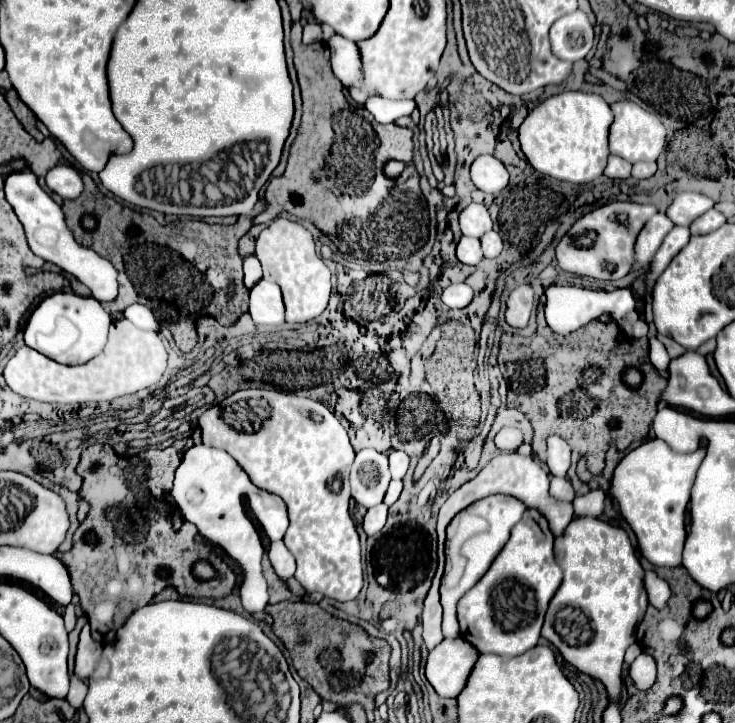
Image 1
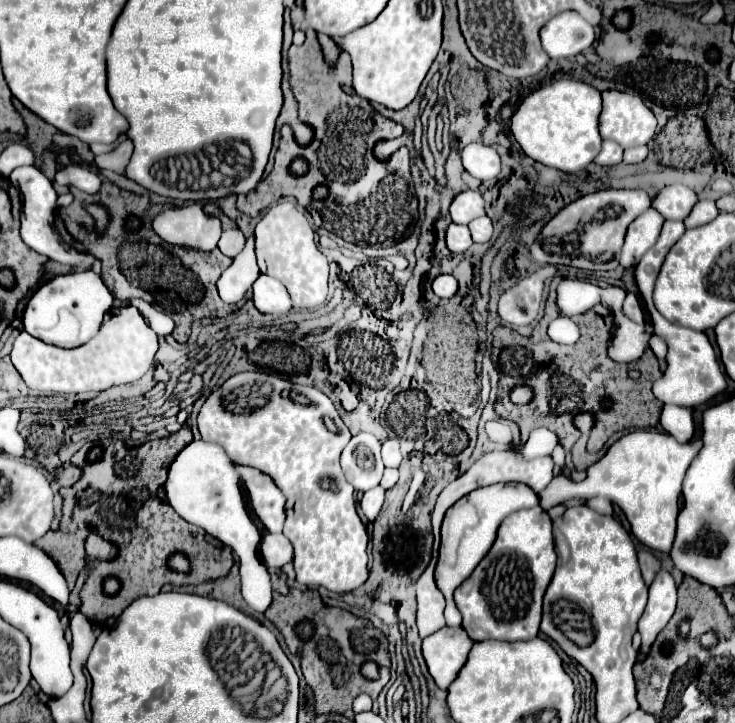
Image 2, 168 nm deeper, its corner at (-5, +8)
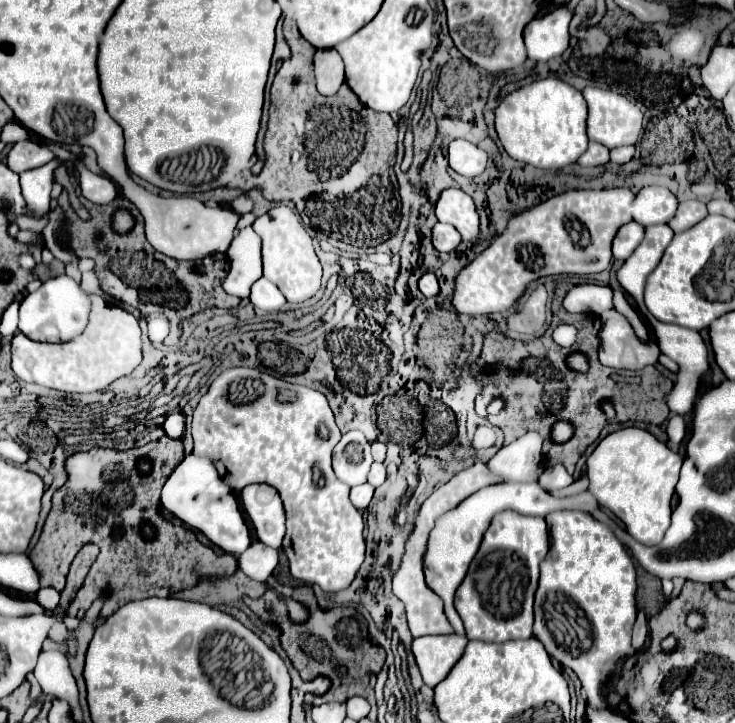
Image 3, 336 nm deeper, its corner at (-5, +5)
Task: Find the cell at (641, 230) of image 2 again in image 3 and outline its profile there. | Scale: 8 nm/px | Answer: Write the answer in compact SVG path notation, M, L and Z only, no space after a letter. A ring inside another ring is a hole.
M634 221L620 227L614 241L612 241L614 259L616 261L626 261L632 255L632 251L638 247L638 243L642 241L642 233L644 233L644 227L634 223Z

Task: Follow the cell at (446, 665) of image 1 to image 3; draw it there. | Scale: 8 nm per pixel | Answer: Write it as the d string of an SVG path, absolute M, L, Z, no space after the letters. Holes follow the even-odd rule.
M456 633L414 639L412 653L416 659L418 671L422 675L422 681L428 687L436 687L456 665L456 659L462 657L466 645L468 645L468 639Z

